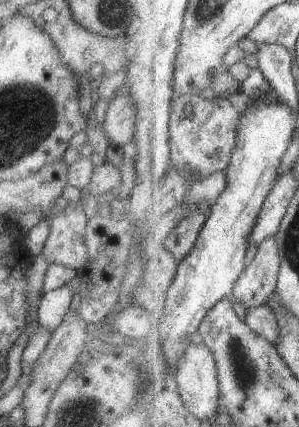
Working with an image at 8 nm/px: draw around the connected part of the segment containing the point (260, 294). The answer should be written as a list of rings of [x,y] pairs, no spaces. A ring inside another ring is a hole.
[[[277,234],[260,242],[255,258],[235,283],[231,295],[245,308],[265,305],[276,292],[282,265],[279,249]]]

